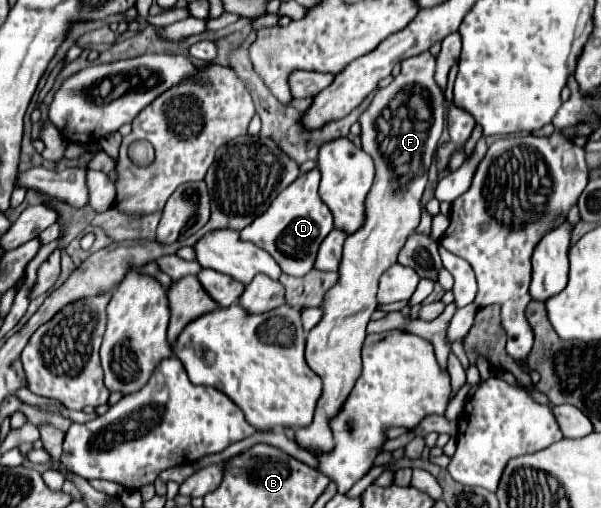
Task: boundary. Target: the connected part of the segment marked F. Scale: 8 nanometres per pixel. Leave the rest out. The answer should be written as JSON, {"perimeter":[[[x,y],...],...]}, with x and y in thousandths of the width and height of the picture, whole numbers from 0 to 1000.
{"perimeter":[[[710,100],[691,112],[681,112],[667,124],[667,144],[654,156],[654,163],[641,175],[631,175],[611,211],[611,219],[597,230],[601,242],[601,289],[607,301],[614,301],[624,317],[624,356],[621,368],[607,392],[607,435],[604,443],[577,467],[571,486],[571,506],[564,518],[564,549],[561,557],[541,577],[541,589],[534,596],[537,624],[534,632],[514,652],[511,659],[511,687],[507,707],[511,719],[534,742],[537,750],[537,778],[527,793],[521,833],[494,844],[491,864],[504,884],[514,888],[547,888],[554,880],[554,860],[547,844],[547,825],[567,805],[571,789],[577,785],[577,774],[584,774],[591,750],[601,734],[601,679],[607,671],[607,648],[617,632],[617,620],[627,608],[627,557],[631,545],[661,518],[661,502],[667,486],[674,482],[674,467],[687,459],[697,443],[700,427],[700,384],[710,364],[710,341],[714,325],[720,317],[720,301],[727,293],[730,270],[740,250],[740,191],[730,175],[730,167],[720,156],[724,148],[724,112]]]}

